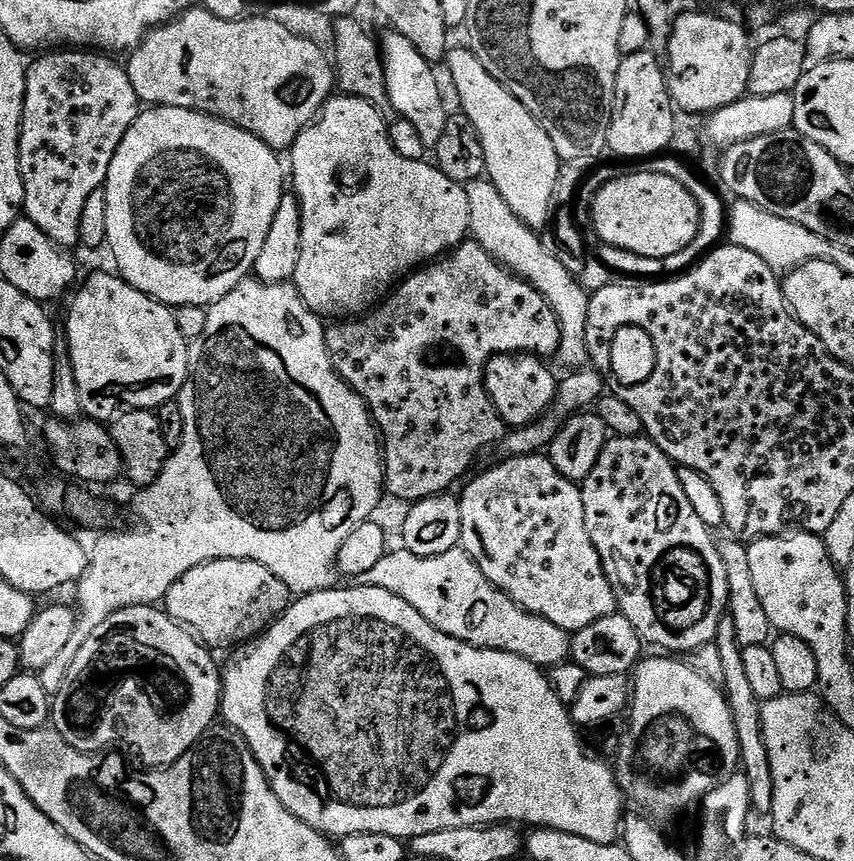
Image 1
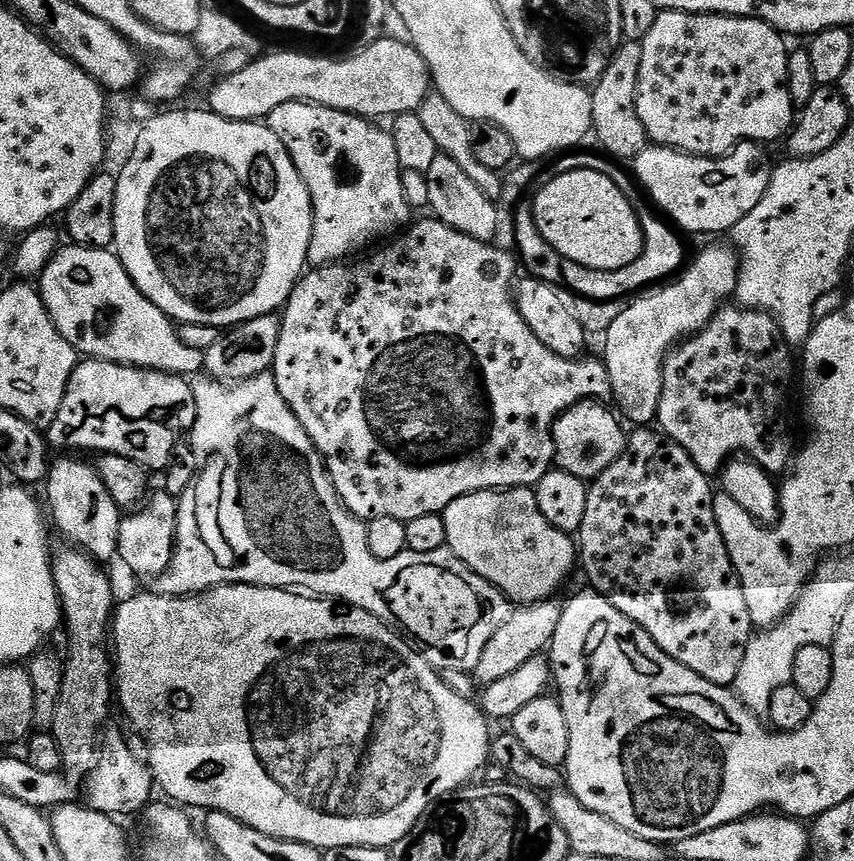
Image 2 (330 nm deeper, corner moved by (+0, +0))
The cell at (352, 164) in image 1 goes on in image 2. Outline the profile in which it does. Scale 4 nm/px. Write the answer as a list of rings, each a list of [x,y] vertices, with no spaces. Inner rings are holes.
[[[302,102],[278,106],[266,123],[286,146],[312,199],[309,265],[347,261],[363,253],[371,240],[399,233],[413,219],[413,209],[402,194],[402,169],[391,131],[375,128],[375,123],[363,116]]]

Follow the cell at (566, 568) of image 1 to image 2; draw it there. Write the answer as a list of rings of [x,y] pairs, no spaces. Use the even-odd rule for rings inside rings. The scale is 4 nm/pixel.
[[[502,488],[466,494],[442,513],[446,522],[446,547],[472,573],[503,592],[513,605],[551,600],[578,564],[578,544],[569,533],[550,526],[538,510],[532,488]]]

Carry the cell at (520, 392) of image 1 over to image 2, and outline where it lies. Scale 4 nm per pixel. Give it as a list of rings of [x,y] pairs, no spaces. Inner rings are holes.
[[[579,400],[552,423],[552,438],[556,451],[554,464],[559,471],[591,482],[598,474],[602,474],[602,470],[606,470],[606,466],[610,466],[610,462],[614,462],[614,458],[618,458],[618,454],[622,454],[626,443],[625,425],[621,417],[608,407],[604,402]]]

